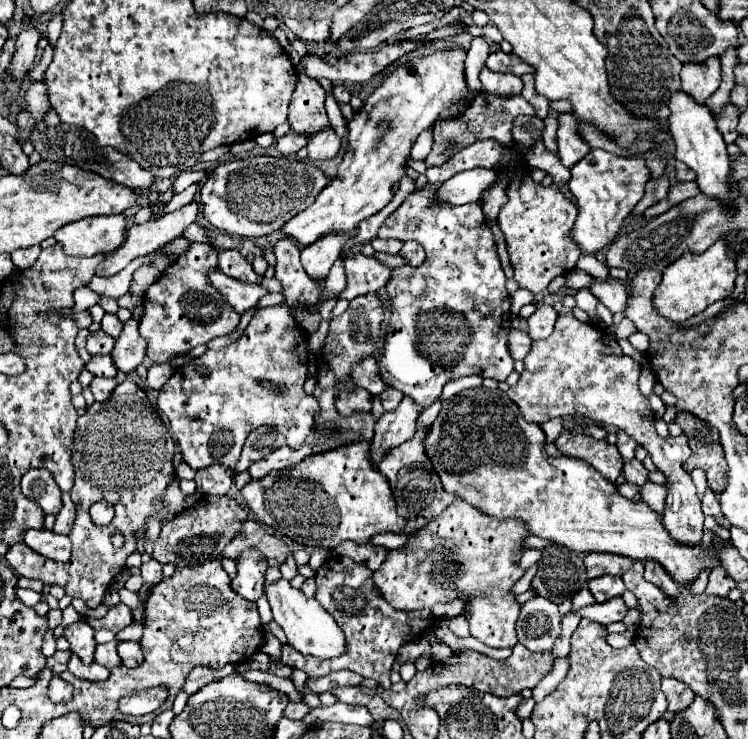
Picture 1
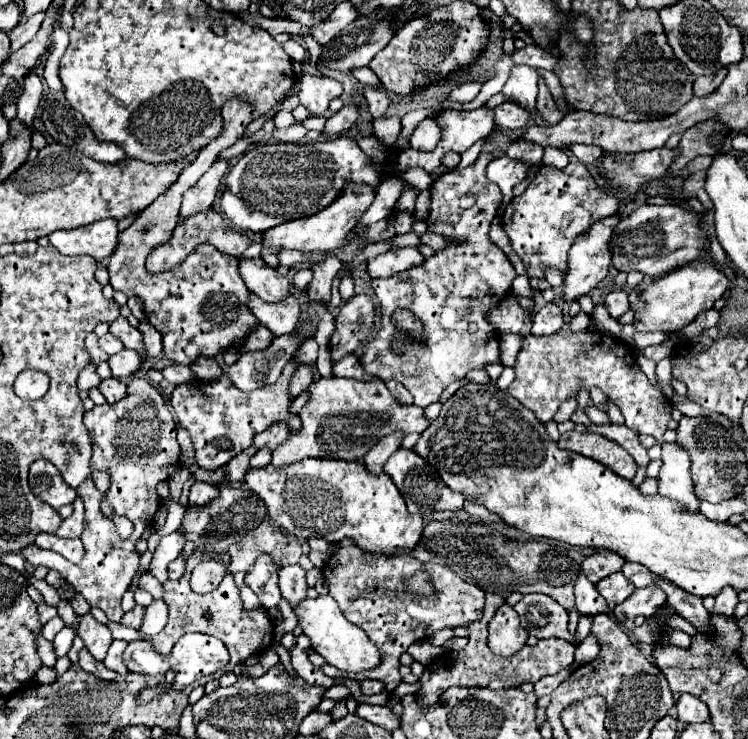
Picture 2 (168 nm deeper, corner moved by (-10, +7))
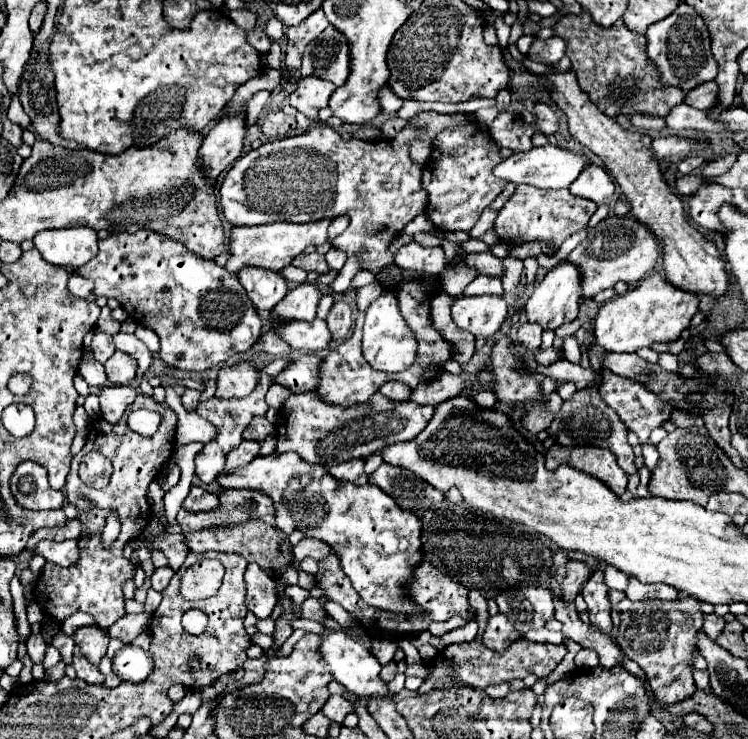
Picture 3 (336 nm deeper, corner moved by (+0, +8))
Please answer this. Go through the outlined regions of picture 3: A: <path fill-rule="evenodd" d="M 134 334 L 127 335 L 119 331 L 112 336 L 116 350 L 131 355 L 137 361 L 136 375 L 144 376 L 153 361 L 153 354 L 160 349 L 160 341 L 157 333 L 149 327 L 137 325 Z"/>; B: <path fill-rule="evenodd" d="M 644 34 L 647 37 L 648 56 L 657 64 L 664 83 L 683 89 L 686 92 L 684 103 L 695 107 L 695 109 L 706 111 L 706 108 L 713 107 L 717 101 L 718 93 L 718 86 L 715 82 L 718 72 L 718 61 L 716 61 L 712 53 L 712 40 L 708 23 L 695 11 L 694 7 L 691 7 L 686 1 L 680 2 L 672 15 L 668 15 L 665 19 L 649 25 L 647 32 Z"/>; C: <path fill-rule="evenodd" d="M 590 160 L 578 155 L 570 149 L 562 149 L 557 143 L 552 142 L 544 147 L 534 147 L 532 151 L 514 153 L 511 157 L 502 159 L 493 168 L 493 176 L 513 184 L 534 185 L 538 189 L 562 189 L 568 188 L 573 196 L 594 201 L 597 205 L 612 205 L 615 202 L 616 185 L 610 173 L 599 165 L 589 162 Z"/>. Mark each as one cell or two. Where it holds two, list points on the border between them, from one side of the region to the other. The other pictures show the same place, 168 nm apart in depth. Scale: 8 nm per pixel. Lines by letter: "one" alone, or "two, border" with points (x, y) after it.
A: two, border (134, 333), (144, 344), (152, 354)
B: two, border (714, 80), (701, 82), (686, 92)
C: two, border (589, 163), (582, 167), (568, 188)

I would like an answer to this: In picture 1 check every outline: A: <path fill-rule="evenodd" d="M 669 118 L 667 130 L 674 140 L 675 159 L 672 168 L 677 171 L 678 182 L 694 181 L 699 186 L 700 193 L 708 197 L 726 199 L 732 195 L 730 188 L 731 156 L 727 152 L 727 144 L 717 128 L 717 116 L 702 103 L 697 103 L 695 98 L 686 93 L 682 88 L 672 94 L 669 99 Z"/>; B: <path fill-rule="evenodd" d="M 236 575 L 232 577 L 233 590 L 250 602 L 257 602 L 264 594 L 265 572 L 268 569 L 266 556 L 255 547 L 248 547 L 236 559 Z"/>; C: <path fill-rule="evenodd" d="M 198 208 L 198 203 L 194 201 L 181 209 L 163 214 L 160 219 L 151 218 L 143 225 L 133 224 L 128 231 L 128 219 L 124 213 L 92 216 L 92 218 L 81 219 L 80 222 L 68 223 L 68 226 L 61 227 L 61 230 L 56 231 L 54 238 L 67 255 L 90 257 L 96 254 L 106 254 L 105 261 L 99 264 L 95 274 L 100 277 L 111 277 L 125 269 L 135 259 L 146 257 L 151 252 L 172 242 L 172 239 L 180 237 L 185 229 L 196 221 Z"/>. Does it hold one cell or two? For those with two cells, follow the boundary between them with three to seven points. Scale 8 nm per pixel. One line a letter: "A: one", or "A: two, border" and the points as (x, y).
A: two, border (675, 160), (680, 160), (687, 165), (696, 175), (696, 181)
B: one
C: two, border (128, 231), (120, 245), (106, 254)

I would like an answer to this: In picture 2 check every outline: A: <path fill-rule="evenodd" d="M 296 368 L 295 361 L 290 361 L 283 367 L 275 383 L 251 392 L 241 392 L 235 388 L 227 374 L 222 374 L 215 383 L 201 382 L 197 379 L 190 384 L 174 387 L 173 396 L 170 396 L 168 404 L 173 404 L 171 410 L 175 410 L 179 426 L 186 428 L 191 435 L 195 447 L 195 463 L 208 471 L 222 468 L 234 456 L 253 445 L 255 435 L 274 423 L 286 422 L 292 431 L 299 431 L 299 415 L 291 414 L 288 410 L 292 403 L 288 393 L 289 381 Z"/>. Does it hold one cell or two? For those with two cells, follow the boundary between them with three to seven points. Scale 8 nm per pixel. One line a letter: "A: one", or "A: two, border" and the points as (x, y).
A: one

